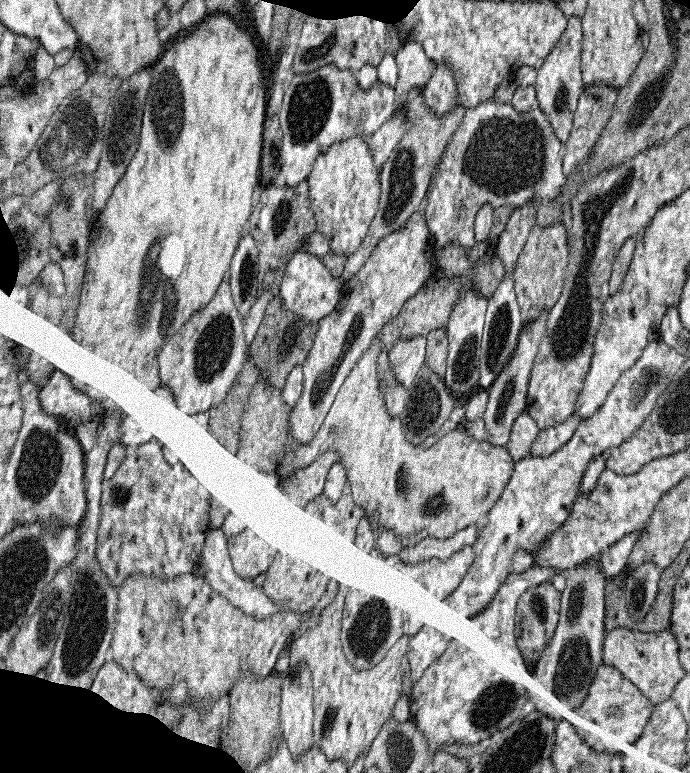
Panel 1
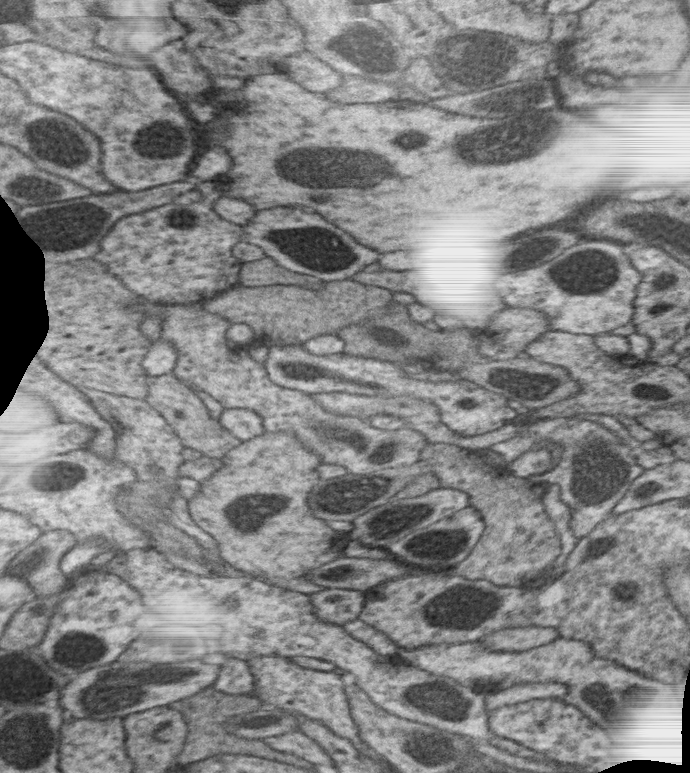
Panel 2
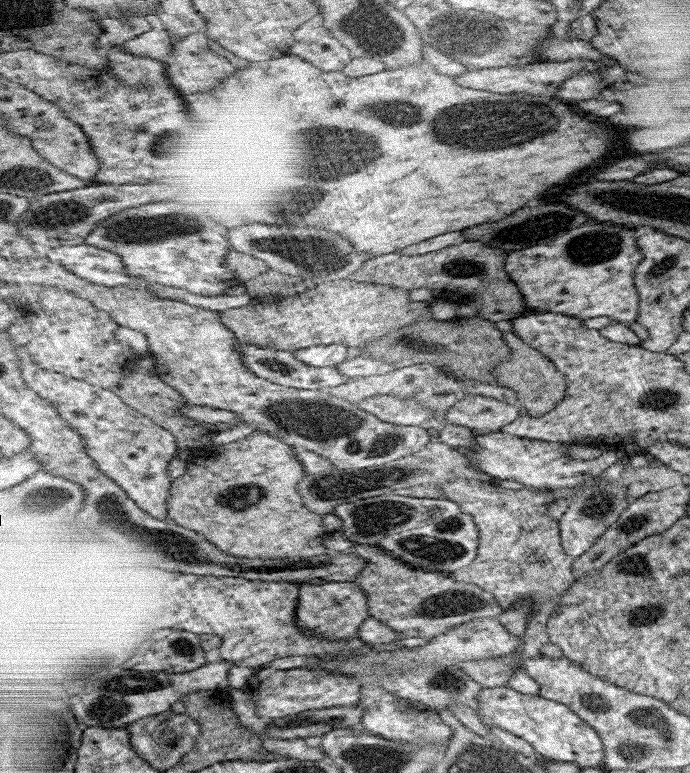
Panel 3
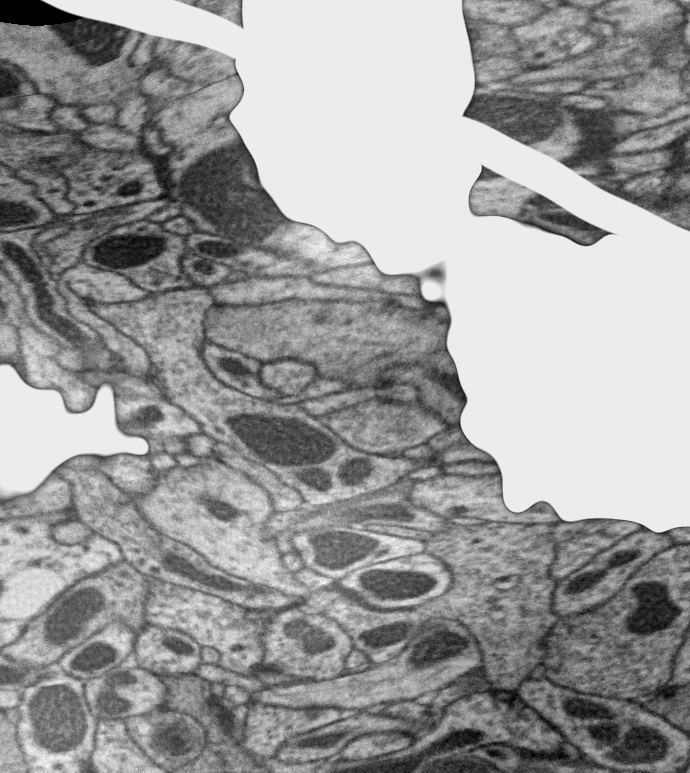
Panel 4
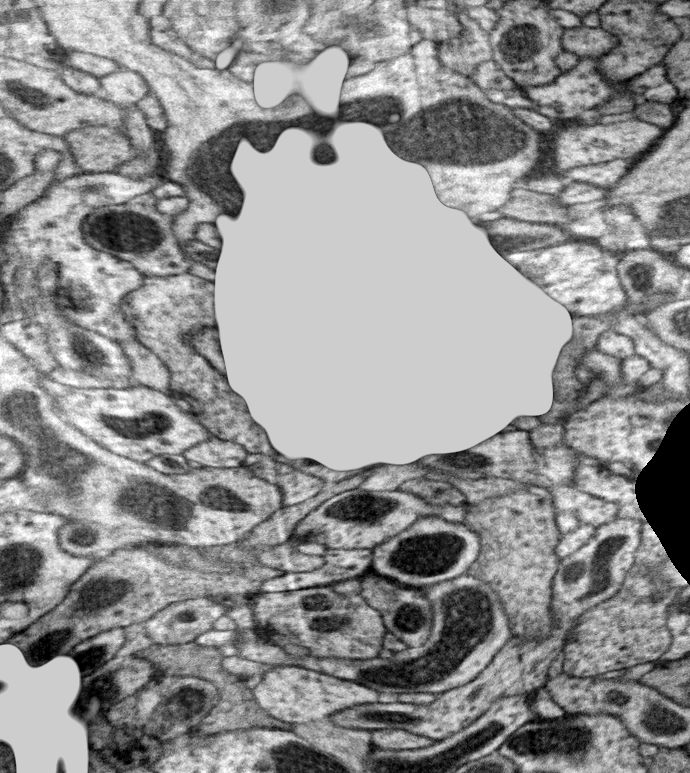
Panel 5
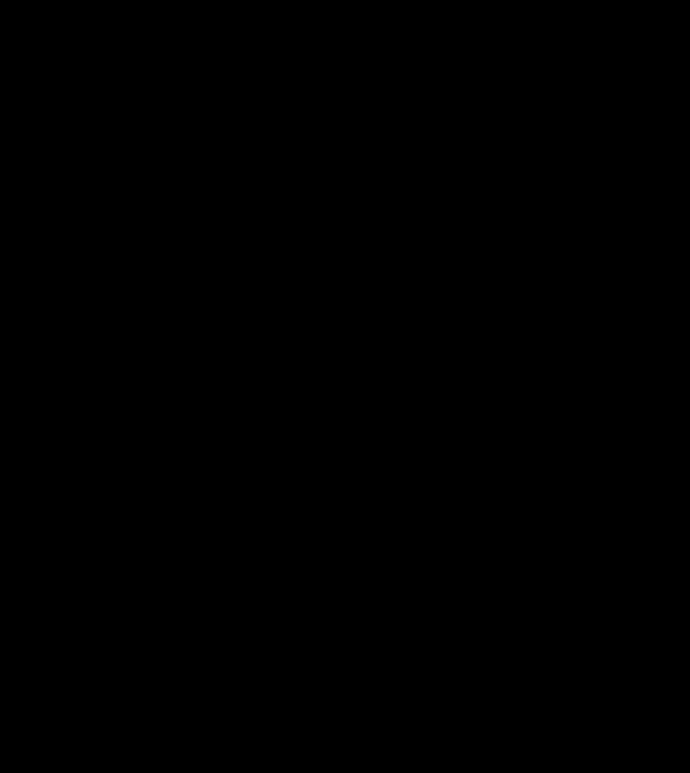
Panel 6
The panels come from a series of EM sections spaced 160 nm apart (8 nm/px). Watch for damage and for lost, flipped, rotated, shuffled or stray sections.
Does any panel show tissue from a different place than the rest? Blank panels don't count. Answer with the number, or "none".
none

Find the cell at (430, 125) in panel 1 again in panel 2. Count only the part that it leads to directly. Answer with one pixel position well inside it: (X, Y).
(535, 384)

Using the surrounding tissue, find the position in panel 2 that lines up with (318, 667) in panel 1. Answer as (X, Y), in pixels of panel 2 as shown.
(109, 447)

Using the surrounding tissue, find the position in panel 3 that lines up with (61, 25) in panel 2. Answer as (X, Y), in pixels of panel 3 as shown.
(73, 30)

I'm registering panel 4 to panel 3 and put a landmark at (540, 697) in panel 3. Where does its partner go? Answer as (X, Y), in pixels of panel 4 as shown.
(515, 703)

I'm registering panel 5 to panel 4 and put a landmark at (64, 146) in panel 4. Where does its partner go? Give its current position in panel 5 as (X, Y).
(62, 89)

